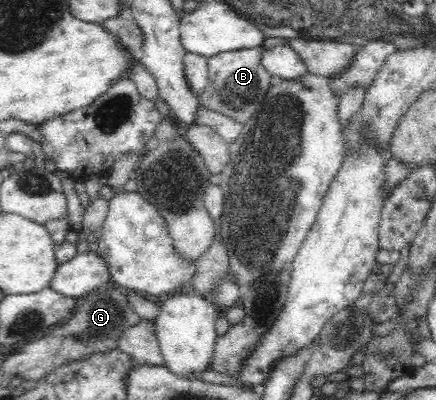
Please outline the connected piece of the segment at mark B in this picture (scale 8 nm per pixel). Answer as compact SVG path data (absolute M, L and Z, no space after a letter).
M263 47L227 51L207 58L208 85L198 96L199 103L212 111L246 123L263 103L270 85L270 73L261 64Z

